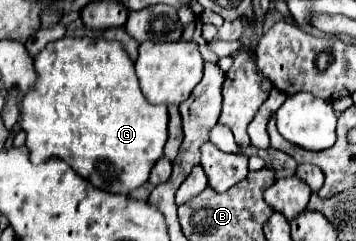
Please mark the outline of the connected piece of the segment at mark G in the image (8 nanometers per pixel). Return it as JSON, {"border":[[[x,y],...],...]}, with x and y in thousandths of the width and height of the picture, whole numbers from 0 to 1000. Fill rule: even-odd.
{"border":[[[174,154],[135,178],[96,237],[96,278],[107,295],[107,336],[62,411],[56,444],[56,527],[73,544],[84,660],[96,676],[112,676],[140,643],[197,660],[197,685],[219,726],[309,801],[365,809],[404,768],[438,660],[455,651],[472,577],[472,452],[404,411],[376,303],[376,261],[343,187],[331,170],[298,170],[292,154]]]}

